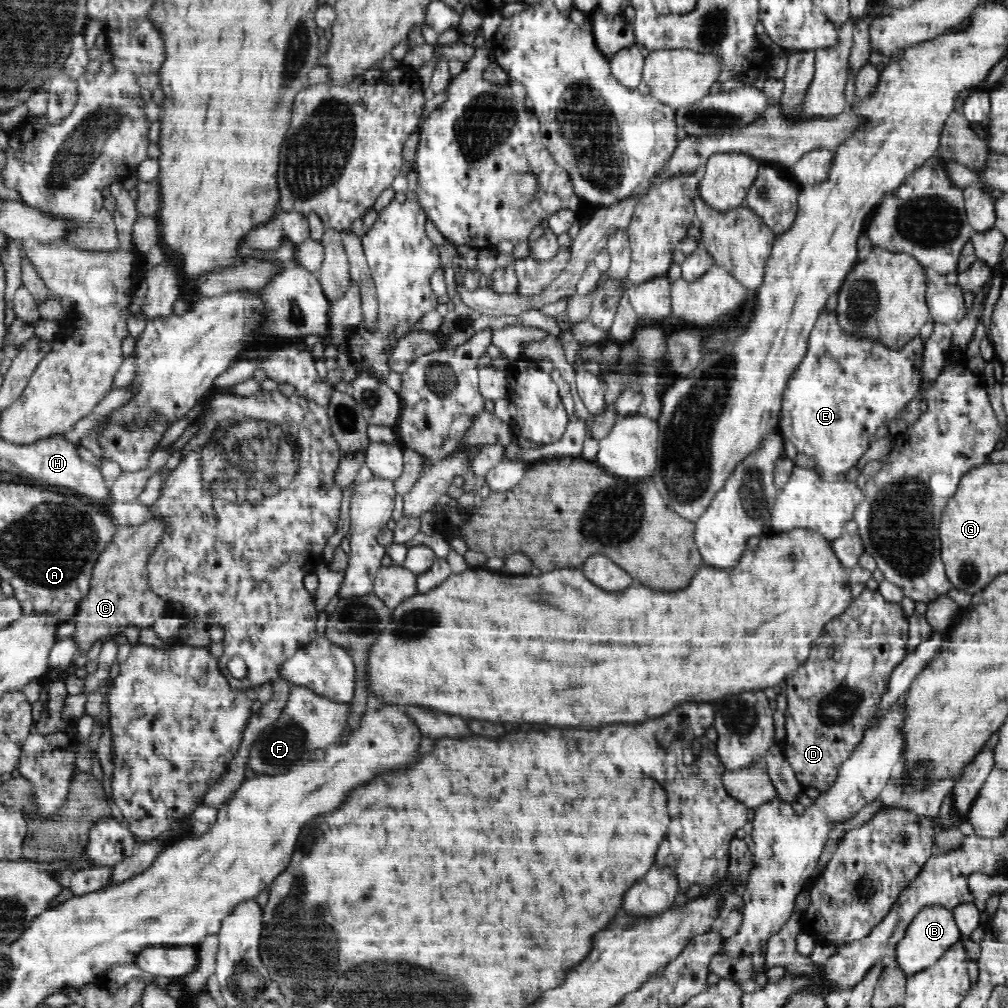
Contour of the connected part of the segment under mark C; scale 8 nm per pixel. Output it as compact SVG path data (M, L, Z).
M149 520L140 526L116 527L114 538L92 568L88 594L80 601L75 614L75 630L71 638L79 654L86 654L103 636L123 631L130 624L147 629L165 612L168 613L166 602L149 588L145 570L145 560L162 529L163 524L159 524L159 520Z

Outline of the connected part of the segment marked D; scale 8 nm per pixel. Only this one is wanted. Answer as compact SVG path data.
M865 588L860 595L855 598L848 608L838 617L832 619L828 624L824 625L823 633L813 642L811 651L809 652L808 658L795 670L794 673L788 675L785 681L787 682L786 696L788 709L786 710L786 741L781 745L784 755L787 757L791 768L796 774L798 783L801 785L803 790L809 788L815 788L816 790L825 791L836 782L836 778L839 777L840 768L843 762L853 754L854 750L859 746L860 742L863 741L864 734L874 722L876 714L879 713L879 709L882 705L882 698L886 694L887 690L890 689L890 678L896 668L900 664L900 661L908 655L908 629L909 622L906 622L904 614L902 614L902 608L896 606L896 604L888 604L884 600L884 597L880 595L878 589L867 589Z

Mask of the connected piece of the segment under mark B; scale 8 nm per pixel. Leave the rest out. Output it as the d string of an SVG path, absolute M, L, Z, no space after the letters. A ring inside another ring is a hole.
M940 905L924 907L912 919L904 938L896 945L894 959L906 976L912 976L912 974L932 966L939 958L943 957L943 954L952 945L955 945L962 938L964 936L956 924L954 911Z

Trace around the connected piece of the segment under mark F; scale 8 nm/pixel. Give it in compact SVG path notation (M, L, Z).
M298 686L291 688L278 722L260 732L260 739L249 751L248 768L258 775L278 775L304 765L312 750L326 750L326 746L336 744L336 734L346 728L346 714L351 707L351 701L336 701Z

